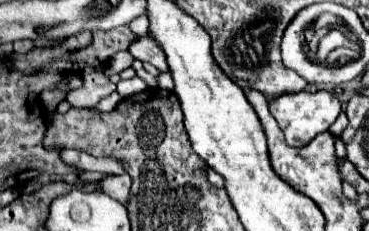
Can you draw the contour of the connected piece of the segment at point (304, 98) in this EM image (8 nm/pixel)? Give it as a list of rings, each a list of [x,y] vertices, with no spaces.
[[[299,91],[299,93],[285,93],[285,95],[271,99],[269,111],[277,119],[281,131],[285,133],[287,143],[291,147],[305,147],[307,143],[311,143],[315,139],[315,135],[327,131],[333,125],[333,121],[341,113],[341,101],[337,99],[337,95],[333,95],[329,91],[317,91],[317,93]]]

